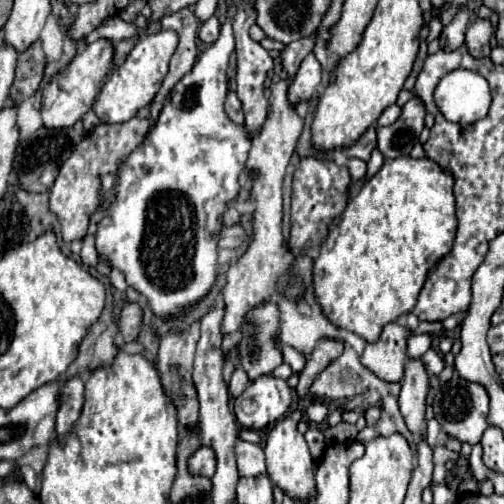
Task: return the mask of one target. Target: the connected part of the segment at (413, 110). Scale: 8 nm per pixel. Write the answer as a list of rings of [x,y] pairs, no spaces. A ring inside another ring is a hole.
[[[413,98],[403,106],[403,114],[397,118],[395,124],[387,128],[377,128],[379,136],[377,148],[387,160],[409,156],[423,126],[425,126],[425,106],[421,104],[419,98]]]

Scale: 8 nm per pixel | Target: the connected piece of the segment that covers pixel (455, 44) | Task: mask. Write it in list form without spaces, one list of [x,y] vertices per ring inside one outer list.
[[[463,8],[449,26],[443,28],[441,36],[443,36],[443,50],[455,50],[465,42],[465,30],[467,30],[467,22],[469,22],[469,12]]]

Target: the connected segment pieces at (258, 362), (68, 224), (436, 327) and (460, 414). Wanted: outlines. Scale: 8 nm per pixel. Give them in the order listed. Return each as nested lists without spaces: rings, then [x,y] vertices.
[[[265,302],[249,312],[241,328],[237,358],[251,382],[263,374],[271,374],[283,362],[283,356],[277,348],[277,332],[279,332],[277,304]]]
[[[137,116],[125,124],[99,124],[85,136],[81,144],[77,144],[73,154],[61,166],[53,188],[49,190],[49,210],[61,224],[63,242],[81,240],[87,234],[89,216],[97,210],[97,176],[101,176],[101,172],[113,172],[113,164],[117,164],[125,152],[133,152],[133,148],[141,144],[141,136],[145,136],[149,124],[149,118]]]
[[[397,322],[383,328],[377,342],[367,344],[361,362],[385,382],[399,382],[403,378],[403,364],[407,360],[407,340],[413,334],[435,333],[443,330],[441,322],[420,322],[416,330],[409,330]]]
[[[453,376],[449,382],[443,382],[433,398],[435,420],[441,424],[441,430],[449,438],[457,438],[461,444],[477,444],[483,432],[489,428],[487,412],[489,412],[489,396],[481,384],[467,382],[459,376]]]

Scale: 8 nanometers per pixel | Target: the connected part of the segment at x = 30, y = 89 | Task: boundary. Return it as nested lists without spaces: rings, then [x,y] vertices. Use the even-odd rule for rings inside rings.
[[[37,40],[27,52],[19,54],[17,60],[17,74],[11,88],[11,102],[13,106],[19,106],[23,100],[33,96],[43,80],[45,70],[45,54],[41,50],[41,42]]]

